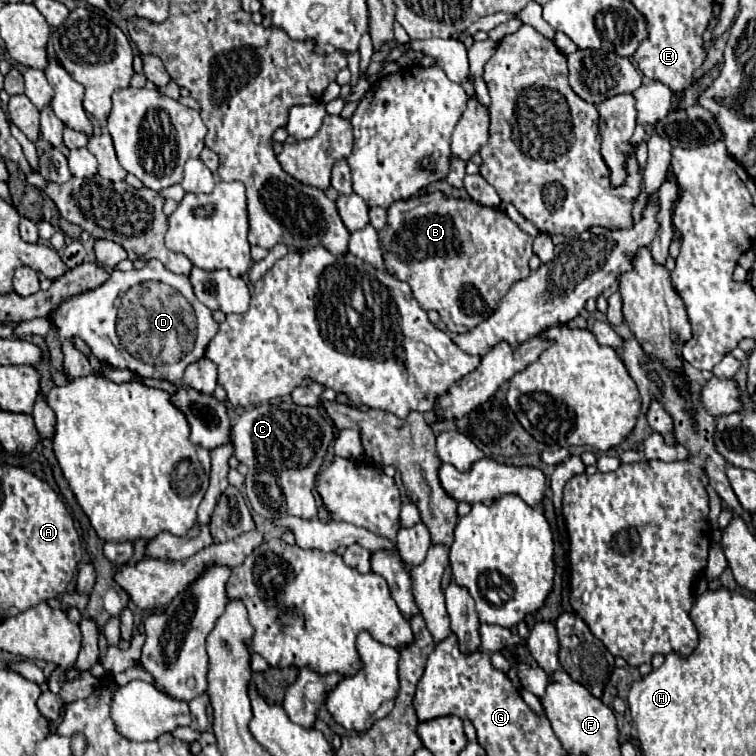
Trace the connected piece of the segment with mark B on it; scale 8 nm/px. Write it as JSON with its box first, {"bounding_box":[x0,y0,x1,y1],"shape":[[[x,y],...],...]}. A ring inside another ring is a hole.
{"bounding_box":[378,191,534,333],"shape":[[[442,191],[422,195],[422,201],[420,197],[414,201],[418,201],[418,205],[392,205],[388,209],[386,227],[378,231],[386,271],[412,287],[412,295],[422,309],[438,311],[450,333],[468,333],[496,311],[502,297],[516,281],[530,275],[528,259],[534,255],[534,237],[524,233],[504,211],[480,205],[476,201],[448,197]]]}

